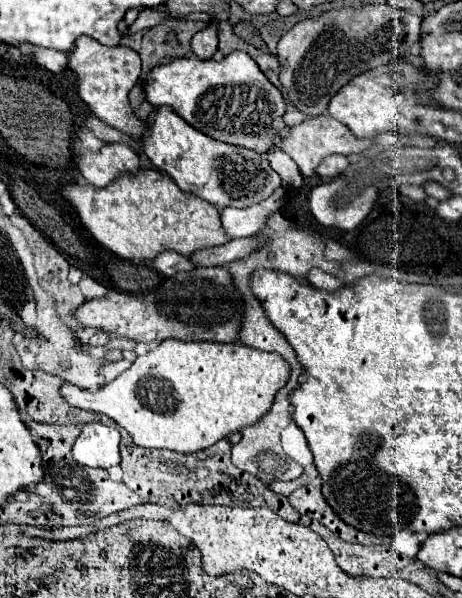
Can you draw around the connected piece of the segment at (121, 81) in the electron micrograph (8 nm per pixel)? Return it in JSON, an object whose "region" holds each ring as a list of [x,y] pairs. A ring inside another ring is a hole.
{"region":[[[78,37],[72,53],[68,53],[68,67],[76,73],[78,95],[104,123],[128,135],[142,137],[146,125],[134,117],[132,107],[128,103],[128,93],[140,75],[140,57],[134,49],[122,45],[108,47],[100,45],[98,41],[92,41],[92,37]]]}

